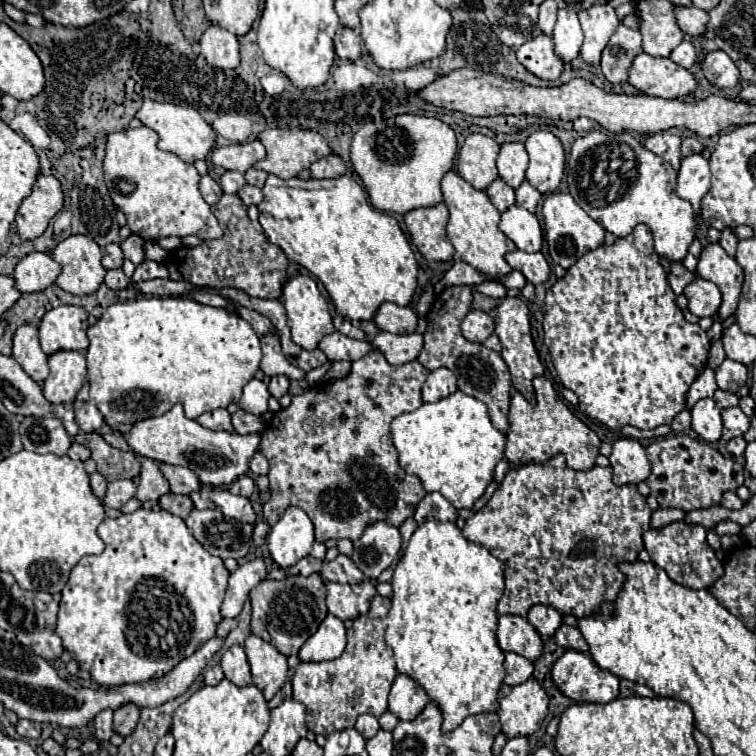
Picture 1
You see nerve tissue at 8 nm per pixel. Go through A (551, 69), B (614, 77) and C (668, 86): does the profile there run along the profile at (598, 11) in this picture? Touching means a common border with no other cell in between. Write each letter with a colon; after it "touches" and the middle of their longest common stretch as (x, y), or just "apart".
A: apart
B: touches (606, 43)
C: apart

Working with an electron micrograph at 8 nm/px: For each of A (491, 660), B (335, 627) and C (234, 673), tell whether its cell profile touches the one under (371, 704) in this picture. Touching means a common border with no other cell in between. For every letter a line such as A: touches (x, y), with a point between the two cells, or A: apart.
A: touches (385, 641)
B: touches (332, 658)
C: apart

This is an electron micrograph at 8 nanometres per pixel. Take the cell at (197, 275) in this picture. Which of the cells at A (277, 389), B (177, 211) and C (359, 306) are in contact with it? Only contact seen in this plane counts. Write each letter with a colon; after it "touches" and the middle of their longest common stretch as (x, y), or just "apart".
A: apart
B: touches (219, 226)
C: touches (273, 242)

